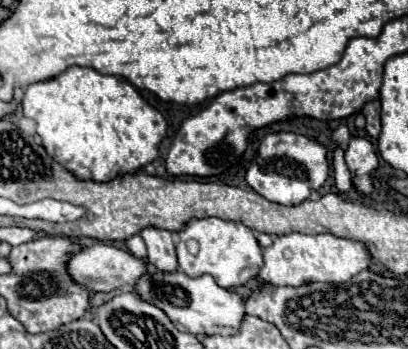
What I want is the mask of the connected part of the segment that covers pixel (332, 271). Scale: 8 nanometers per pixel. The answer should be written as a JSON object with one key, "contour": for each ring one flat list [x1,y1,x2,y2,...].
{"contour":[[289,233,275,237,273,245,263,249,265,265,257,273,257,279,271,283,271,285,283,285,283,287,299,287,303,283,313,281,349,281,359,271,367,269,371,263,371,257,359,241,341,239,331,233,321,235,303,235,303,233]]}

